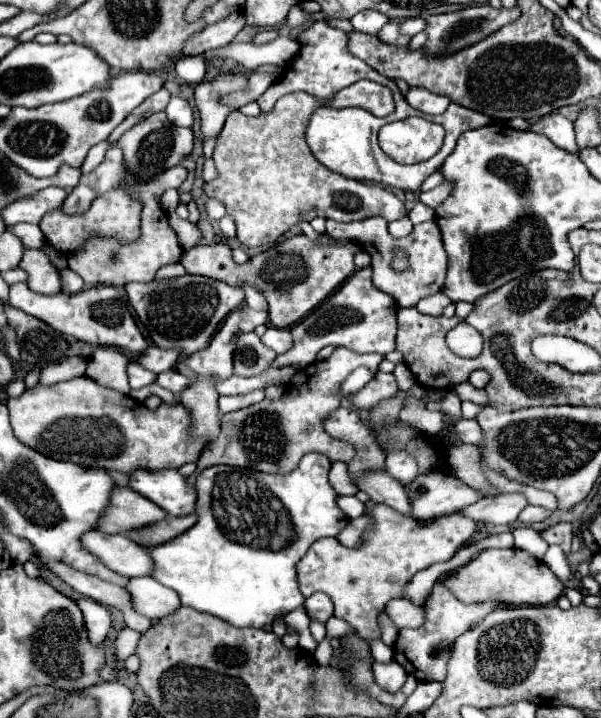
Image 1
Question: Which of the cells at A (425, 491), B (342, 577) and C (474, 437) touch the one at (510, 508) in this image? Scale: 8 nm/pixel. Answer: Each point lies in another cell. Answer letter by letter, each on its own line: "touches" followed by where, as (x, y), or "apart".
A: touches (472, 503)
B: touches (470, 517)
C: apart

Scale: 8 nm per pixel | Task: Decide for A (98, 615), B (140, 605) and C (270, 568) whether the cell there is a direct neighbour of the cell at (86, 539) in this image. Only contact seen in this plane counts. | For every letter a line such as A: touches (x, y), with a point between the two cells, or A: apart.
A: apart
B: touches (138, 576)
C: touches (151, 559)

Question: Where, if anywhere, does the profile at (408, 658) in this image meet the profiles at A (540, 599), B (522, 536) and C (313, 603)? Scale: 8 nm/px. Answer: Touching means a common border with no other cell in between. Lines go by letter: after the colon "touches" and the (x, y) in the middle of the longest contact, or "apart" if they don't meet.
A: touches (461, 600)
B: apart
C: apart

